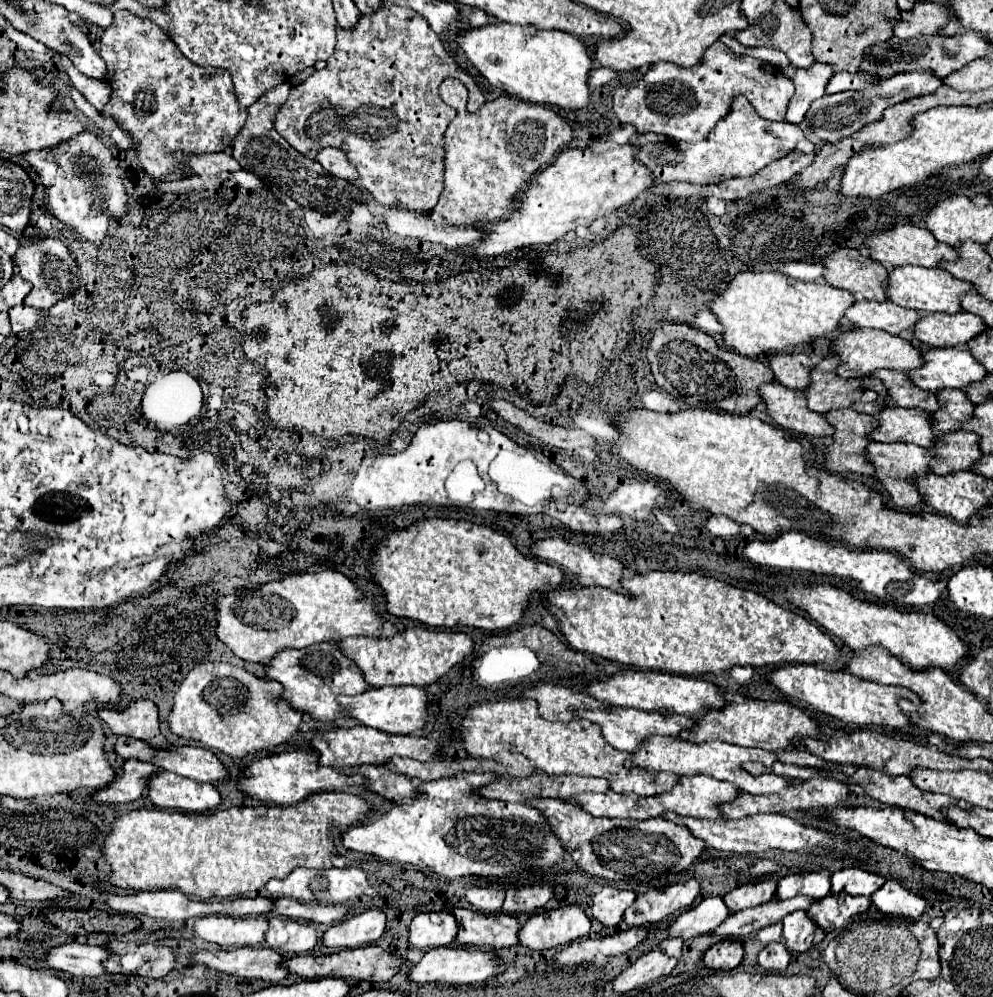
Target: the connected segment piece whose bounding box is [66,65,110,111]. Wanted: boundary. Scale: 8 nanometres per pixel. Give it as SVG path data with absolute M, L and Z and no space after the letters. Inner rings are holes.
M68 65L66 73L68 73L72 85L86 97L86 101L92 107L96 107L96 111L102 111L104 105L110 99L110 85L108 85L108 81L105 79L84 77L74 65Z

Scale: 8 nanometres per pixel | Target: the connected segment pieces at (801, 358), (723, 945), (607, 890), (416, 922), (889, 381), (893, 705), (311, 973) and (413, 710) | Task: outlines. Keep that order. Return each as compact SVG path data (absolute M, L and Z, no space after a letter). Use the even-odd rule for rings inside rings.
M782 353L770 357L770 369L778 383L792 389L808 389L812 385L814 363L804 353Z
M720 941L704 953L704 965L708 969L732 971L742 963L742 943L740 941Z
M604 887L600 893L592 897L592 915L604 927L614 927L622 921L624 911L634 903L636 895L632 891L620 891L614 887Z
M418 913L412 923L410 923L410 935L408 941L410 945L418 947L418 949L432 949L432 947L440 947L440 945L452 945L452 941L456 939L456 919L448 913L440 913L442 921L440 923L432 923L428 913Z
M878 369L876 373L870 373L870 375L876 375L878 379L884 381L884 385L886 385L888 391L890 391L890 397L894 397L894 403L896 403L898 407L906 407L906 409L924 409L924 411L928 411L928 413L934 413L934 411L940 409L940 403L938 403L936 393L932 393L932 391L924 391L924 389L916 387L916 385L908 379L908 373L904 373L904 371Z
M784 665L772 671L770 681L780 687L786 695L802 699L816 707L822 713L828 713L840 721L856 725L884 725L884 727L910 727L916 713L904 713L900 701L908 699L914 705L920 703L920 697L904 687L888 687L872 681L864 681L846 671L826 671L818 665Z
M356 947L356 949L342 949L338 953L312 957L312 955L292 955L284 957L284 969L292 975L298 975L302 979L320 979L320 977L338 977L338 979L356 979L356 981L388 981L392 979L398 969L402 967L402 961L380 947Z
M380 687L366 693L360 693L356 697L338 697L340 705L348 705L352 709L352 717L364 723L366 727L374 727L392 735L410 735L418 733L426 727L426 707L428 697L426 691L420 687Z

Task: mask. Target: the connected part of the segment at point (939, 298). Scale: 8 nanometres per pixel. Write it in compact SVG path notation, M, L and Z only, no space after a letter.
M896 267L890 271L890 285L886 289L890 301L896 305L916 309L922 313L960 313L962 295L974 289L972 283L956 279L946 269L924 269L924 267Z

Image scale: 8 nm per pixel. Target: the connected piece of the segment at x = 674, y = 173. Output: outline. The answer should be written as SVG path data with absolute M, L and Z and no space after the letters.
M736 97L732 101L732 109L728 117L718 121L718 125L708 133L708 137L700 143L682 143L682 141L664 141L664 143L648 143L640 149L638 159L648 163L658 183L662 181L686 181L692 185L710 185L734 177L752 177L772 161L778 161L792 153L798 141L804 139L804 131L800 125L782 121L774 123L762 119L752 103L746 97Z

